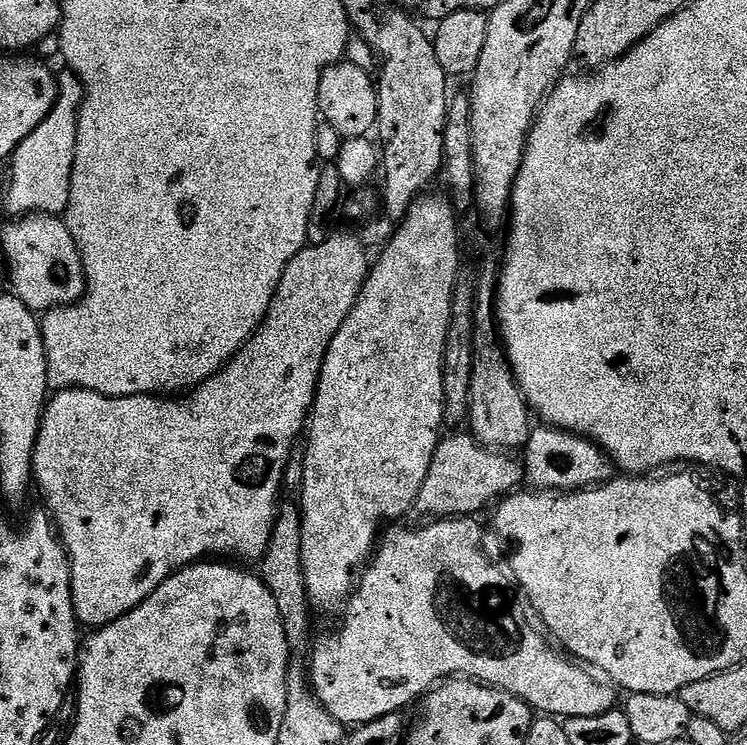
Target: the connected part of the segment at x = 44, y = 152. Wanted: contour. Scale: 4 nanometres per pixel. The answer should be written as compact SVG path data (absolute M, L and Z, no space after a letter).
M71 70L61 71L58 76L58 87L56 89L56 101L54 106L50 110L50 114L46 114L46 118L42 118L40 125L33 130L32 133L17 147L15 152L10 157L10 165L12 164L12 173L8 176L8 193L4 196L4 208L9 212L9 217L19 218L21 216L30 216L33 212L44 212L47 216L54 216L57 214L63 214L68 208L70 202L70 178L72 177L72 171L74 170L74 154L76 153L76 147L78 146L78 118L80 117L80 107L84 101L84 87L82 82L77 78Z

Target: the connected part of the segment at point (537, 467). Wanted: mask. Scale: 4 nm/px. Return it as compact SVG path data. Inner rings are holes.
M551 426L533 427L532 436L522 452L522 463L525 481L541 494L567 494L598 488L614 476L613 462L599 444Z

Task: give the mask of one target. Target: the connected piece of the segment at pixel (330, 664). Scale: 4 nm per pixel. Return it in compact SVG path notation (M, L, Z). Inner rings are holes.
M436 518L431 522L425 523L428 525L425 528L418 529L417 532L411 532L408 528L396 528L400 526L392 526L389 527L392 528L389 532L387 529L379 537L374 549L374 555L369 559L366 567L363 569L362 575L359 577L358 583L355 585L352 595L346 601L346 607L343 609L343 612L345 611L344 625L337 632L330 633L329 636L317 635L310 648L310 687L312 695L316 697L316 701L339 724L359 726L369 724L378 718L389 716L395 712L403 713L405 711L404 707L407 704L414 703L416 699L417 703L421 698L427 696L437 684L449 678L467 678L487 687L509 692L510 695L517 696L519 700L524 701L529 708L535 710L537 713L557 718L597 716L603 712L613 711L617 707L616 695L618 695L618 692L611 683L597 678L587 667L581 666L575 659L565 655L563 651L557 650L550 643L549 637L535 623L532 625L528 621L529 613L527 611L524 613L520 609L520 604L516 601L517 593L515 591L512 593L504 585L503 574L488 561L487 554L480 549L480 528L475 524L476 522L472 518Z

